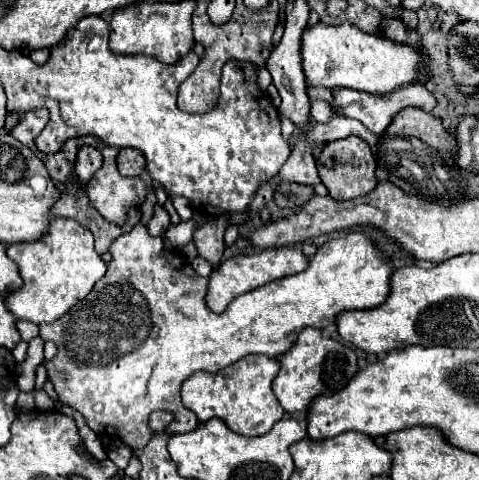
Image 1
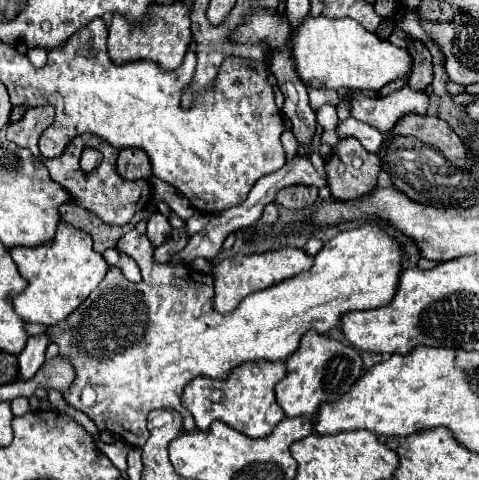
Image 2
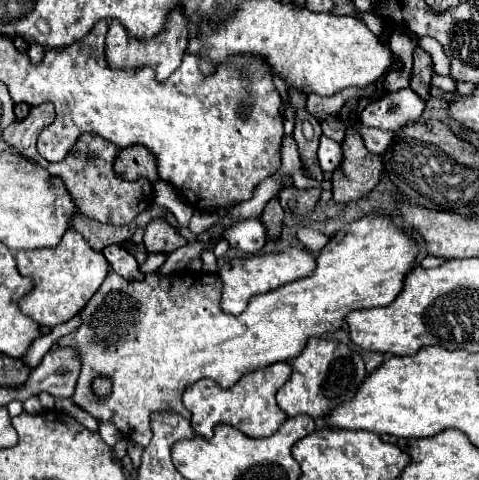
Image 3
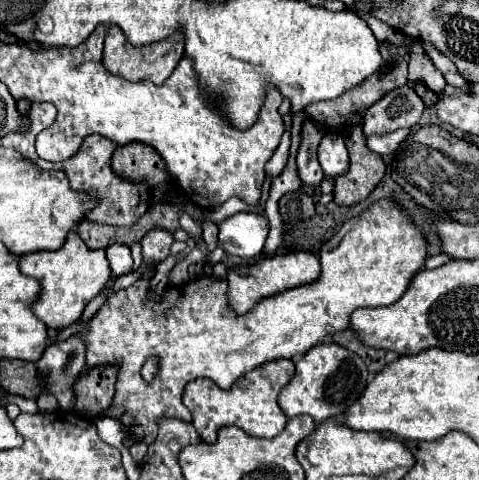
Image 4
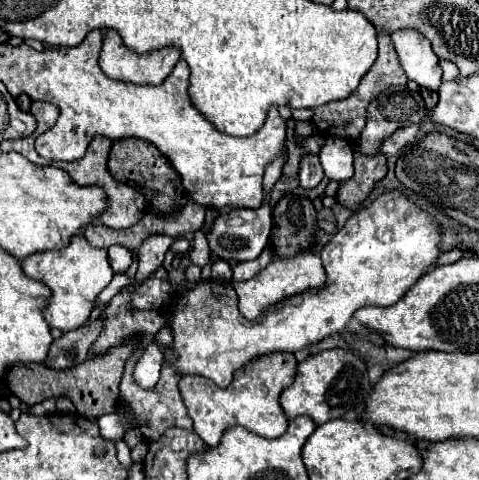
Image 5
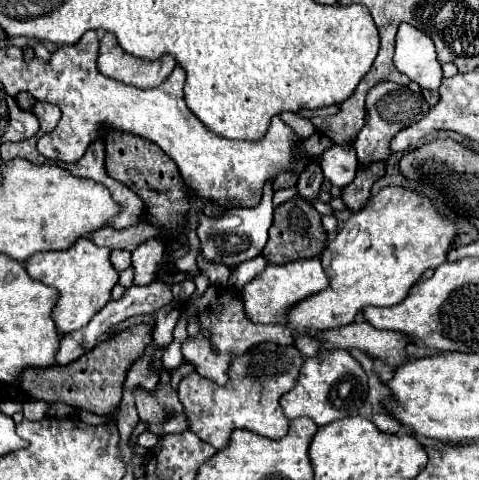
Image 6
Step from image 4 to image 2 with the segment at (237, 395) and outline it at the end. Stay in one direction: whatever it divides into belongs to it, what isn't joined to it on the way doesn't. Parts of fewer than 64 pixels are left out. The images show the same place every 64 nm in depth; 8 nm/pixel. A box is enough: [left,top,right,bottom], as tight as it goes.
[182,360,286,438]

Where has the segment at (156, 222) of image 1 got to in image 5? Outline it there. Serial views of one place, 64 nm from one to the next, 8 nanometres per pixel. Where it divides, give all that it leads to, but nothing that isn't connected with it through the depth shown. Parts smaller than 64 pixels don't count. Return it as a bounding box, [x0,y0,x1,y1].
[136,234,174,282]

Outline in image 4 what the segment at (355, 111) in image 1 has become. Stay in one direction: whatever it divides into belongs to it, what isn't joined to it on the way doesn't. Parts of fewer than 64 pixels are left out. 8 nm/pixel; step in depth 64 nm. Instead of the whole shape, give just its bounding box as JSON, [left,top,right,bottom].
[364,86,424,134]

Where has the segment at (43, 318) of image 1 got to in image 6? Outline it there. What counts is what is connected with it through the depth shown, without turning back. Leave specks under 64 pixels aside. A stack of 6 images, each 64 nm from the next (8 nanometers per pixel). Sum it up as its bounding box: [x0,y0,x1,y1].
[26,238,118,334]

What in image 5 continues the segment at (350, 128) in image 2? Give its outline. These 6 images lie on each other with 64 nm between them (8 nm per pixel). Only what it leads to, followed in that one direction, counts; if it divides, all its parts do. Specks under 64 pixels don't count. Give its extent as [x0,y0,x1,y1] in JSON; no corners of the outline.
[380,126,418,156]

